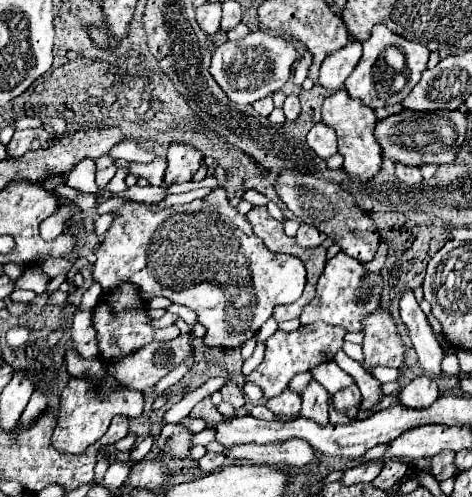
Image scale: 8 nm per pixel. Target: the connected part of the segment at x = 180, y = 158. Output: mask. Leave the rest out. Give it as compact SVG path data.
M172 143L168 147L166 161L168 161L168 167L166 167L164 183L184 183L196 175L202 163L202 153L192 149L190 145Z

